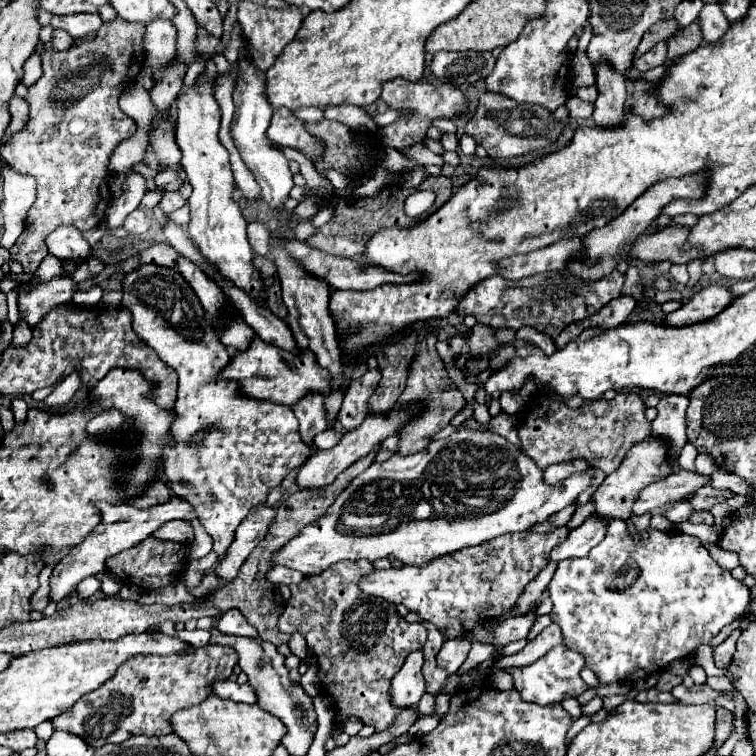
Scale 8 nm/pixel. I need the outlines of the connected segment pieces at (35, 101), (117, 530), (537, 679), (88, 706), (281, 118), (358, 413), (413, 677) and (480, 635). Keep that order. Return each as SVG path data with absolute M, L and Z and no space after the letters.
M115 18L113 22L105 22L93 40L84 40L65 52L53 52L53 50L43 52L41 56L43 76L33 86L29 86L29 94L25 98L29 104L27 126L1 148L1 158L13 170L37 178L37 198L27 214L25 230L21 238L15 242L15 246L9 250L11 258L21 262L23 272L31 274L39 268L39 262L47 256L45 238L55 228L75 226L81 232L85 232L103 222L103 214L111 200L107 186L109 170L105 166L115 146L131 138L137 130L135 122L119 108L117 100L125 92L125 88L135 82L137 74L141 72L141 66L145 62L143 36L145 36L143 24L131 24L131 22L123 22L121 18Z
M171 496L167 502L151 506L147 510L135 508L131 504L109 504L109 502L99 502L99 512L101 512L101 522L99 526L95 526L91 530L91 534L87 534L87 538L83 538L83 542L75 548L71 548L71 552L61 558L55 566L53 566L53 574L51 574L51 592L49 592L49 600L59 604L61 600L65 600L69 594L75 592L77 584L97 572L105 570L105 560L113 554L119 554L131 546L135 546L137 542L145 540L147 536L151 536L151 532L155 532L157 528L161 528L165 522L169 520L177 520L177 518L185 518L191 512L195 512L195 506L189 504L185 498L181 496Z
M557 646L547 656L543 656L541 662L533 662L533 666L515 668L509 672L513 674L515 690L519 690L523 700L535 702L535 704L547 704L547 702L561 702L565 696L579 696L581 692L585 692L585 688L589 688L579 676L583 666L585 666L585 662L583 662L581 654L577 654L565 646Z
M205 644L201 648L189 648L189 650L181 652L181 654L171 654L171 656L137 655L123 662L117 668L115 676L109 678L101 688L97 688L95 692L85 694L83 698L79 698L75 702L73 708L69 708L67 712L59 714L53 720L53 728L71 732L71 734L83 738L93 748L99 748L99 746L109 744L109 742L121 744L127 738L137 736L137 734L145 734L145 736L171 734L173 732L171 716L175 712L179 712L179 710L185 710L185 708L201 704L209 696L207 694L207 686L211 686L211 682L215 682L215 680L229 678L235 664L237 664L235 648L217 646L217 644Z
M283 106L273 112L273 118L271 118L271 124L267 130L267 138L275 144L297 148L311 160L319 158L323 152L323 144L317 138L313 138L311 134L307 134L303 122L297 120L291 114L291 110L287 110Z
M369 370L365 376L361 376L359 380L353 380L343 396L343 404L341 410L337 414L337 422L345 428L345 430L355 430L361 426L361 422L367 416L367 404L371 394L375 392L377 384L379 384L379 370Z
M415 650L407 656L405 664L401 666L401 670L395 674L393 678L393 700L395 706L405 708L411 704L417 704L419 698L425 694L425 680L421 674L425 656L421 650Z
M529 612L529 614L523 614L523 616L515 616L515 618L509 618L501 624L493 624L491 630L493 634L489 634L489 628L483 626L477 634L473 634L473 638L477 642L493 642L497 646L497 650L501 652L503 646L507 646L509 642L517 642L517 640L523 640L527 638L529 630L533 628L537 616L535 612Z

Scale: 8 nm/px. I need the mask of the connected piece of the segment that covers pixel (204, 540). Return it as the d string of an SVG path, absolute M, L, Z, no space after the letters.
M193 514L191 518L185 518L185 520L187 520L187 522L193 526L193 530L195 530L195 540L189 544L189 560L207 556L207 554L211 552L211 548L213 548L213 538L203 530L203 526L201 526L201 522L197 520L195 514Z

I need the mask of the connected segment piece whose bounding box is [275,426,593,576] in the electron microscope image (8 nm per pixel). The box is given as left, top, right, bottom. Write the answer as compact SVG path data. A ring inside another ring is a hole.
M461 426L445 440L433 440L429 446L417 454L401 456L393 454L385 462L373 462L365 472L361 472L331 504L327 514L323 514L317 522L305 526L297 538L293 538L281 552L275 556L275 564L289 566L299 570L303 576L321 574L331 564L339 560L381 560L393 556L409 566L425 566L435 558L453 554L467 546L485 544L497 536L513 534L513 532L527 532L531 526L545 522L549 516L557 514L559 510L575 504L577 496L587 490L593 482L593 468L585 472L571 474L567 480L549 486L543 482L541 468L519 448L507 442L503 436L487 430L487 428L467 428ZM341 514L387 514L391 518L399 518L405 526L395 526L395 530L387 534L369 534L369 536L355 536L343 534L337 530L341 522Z

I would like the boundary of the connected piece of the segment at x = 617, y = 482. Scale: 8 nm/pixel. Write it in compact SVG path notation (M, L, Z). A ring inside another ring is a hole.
M649 438L647 442L635 444L631 448L631 452L627 452L627 458L621 462L621 466L603 480L603 484L597 486L597 490L591 496L591 502L595 504L595 514L599 518L611 520L611 518L621 518L621 520L628 520L631 516L631 508L639 496L639 492L643 488L647 488L653 482L663 480L665 476L671 474L671 466L667 462L667 448L661 440Z

